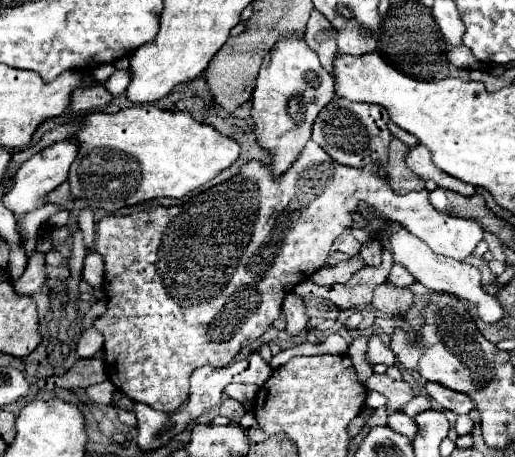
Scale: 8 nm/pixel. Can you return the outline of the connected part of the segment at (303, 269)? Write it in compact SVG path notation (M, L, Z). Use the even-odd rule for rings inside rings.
M307 141L297 159L279 177L271 175L271 165L251 159L241 165L239 175L231 181L215 185L183 205L157 205L129 215L103 217L97 223L95 251L105 261L103 289L107 293L107 311L93 321L93 327L105 337L103 357L107 377L123 395L137 403L163 413L177 411L189 397L189 377L197 367L227 367L243 347L261 337L279 317L285 295L327 263L333 241L351 225L359 201L403 223L407 231L425 241L435 253L459 261L467 259L483 239L483 229L477 221L439 213L429 203L427 189L399 195L381 181L375 165L363 171L339 165L315 141ZM219 197L229 199L229 209L223 215L213 205ZM197 199L199 211L207 205L207 211L201 211L199 217L195 209ZM243 199L249 199L251 207L249 203L243 205Z

